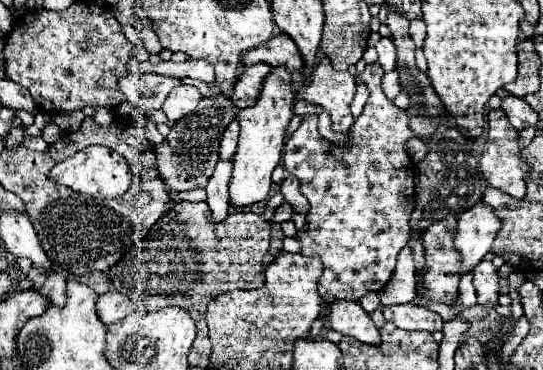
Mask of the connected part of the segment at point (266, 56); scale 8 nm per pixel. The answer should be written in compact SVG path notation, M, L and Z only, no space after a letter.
M279 33L275 35L273 39L269 39L265 45L261 45L259 49L251 49L245 57L243 57L243 63L249 65L249 63L269 63L273 67L277 65L285 65L289 67L291 71L299 71L303 67L303 57L297 49L297 45L287 39L285 33Z

